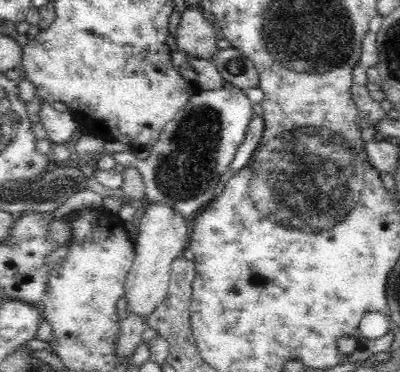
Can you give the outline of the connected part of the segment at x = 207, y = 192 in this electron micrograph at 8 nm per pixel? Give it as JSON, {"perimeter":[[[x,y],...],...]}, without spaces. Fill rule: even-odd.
{"perimeter":[[[241,89],[200,90],[163,126],[159,140],[146,159],[138,159],[130,151],[102,152],[102,155],[113,155],[119,165],[140,171],[146,185],[145,203],[164,203],[192,221],[217,196],[219,177],[229,169],[236,149],[243,144],[248,123],[255,115],[252,104]]]}

